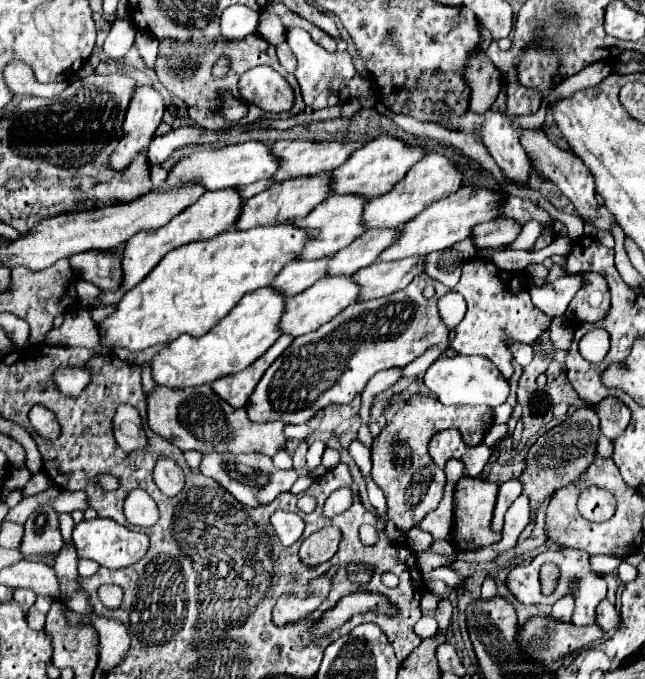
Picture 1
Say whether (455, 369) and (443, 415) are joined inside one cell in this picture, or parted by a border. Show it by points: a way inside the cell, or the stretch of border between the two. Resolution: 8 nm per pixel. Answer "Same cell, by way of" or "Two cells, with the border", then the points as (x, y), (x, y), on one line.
Two cells, with the border (432, 394), (438, 397), (438, 400), (445, 405), (455, 407), (468, 405), (471, 407), (490, 407), (493, 409)

